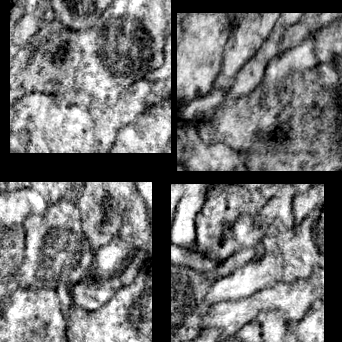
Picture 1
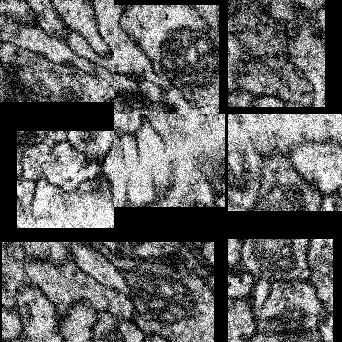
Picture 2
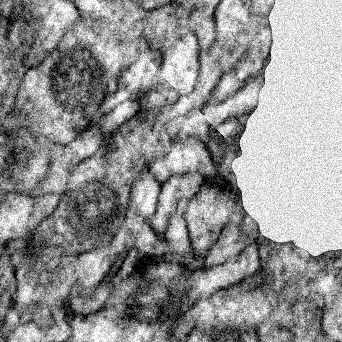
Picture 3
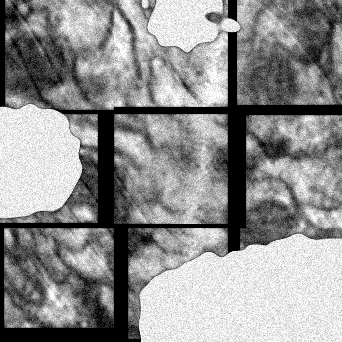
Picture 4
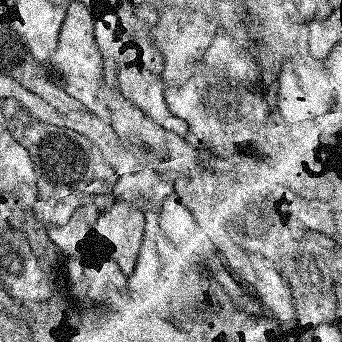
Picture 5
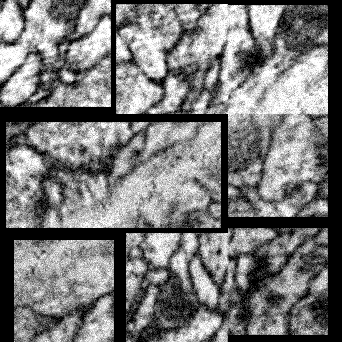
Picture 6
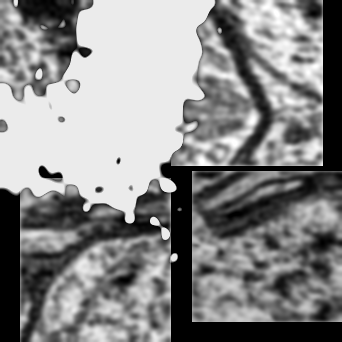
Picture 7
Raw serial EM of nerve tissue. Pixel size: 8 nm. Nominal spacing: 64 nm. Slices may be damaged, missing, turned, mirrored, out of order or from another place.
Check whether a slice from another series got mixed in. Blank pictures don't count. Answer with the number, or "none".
7

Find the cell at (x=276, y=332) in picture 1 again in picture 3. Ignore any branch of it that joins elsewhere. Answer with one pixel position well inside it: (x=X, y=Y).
(x=272, y=340)

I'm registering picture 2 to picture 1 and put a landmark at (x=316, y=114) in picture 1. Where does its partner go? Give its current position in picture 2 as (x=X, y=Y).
(x=36, y=85)

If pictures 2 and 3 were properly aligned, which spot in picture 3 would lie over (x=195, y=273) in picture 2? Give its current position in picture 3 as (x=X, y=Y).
(x=123, y=278)

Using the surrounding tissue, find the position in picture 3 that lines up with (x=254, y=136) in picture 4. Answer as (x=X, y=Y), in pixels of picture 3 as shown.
(x=101, y=119)

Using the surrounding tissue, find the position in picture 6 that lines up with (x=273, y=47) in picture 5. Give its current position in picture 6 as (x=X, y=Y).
(x=48, y=27)

